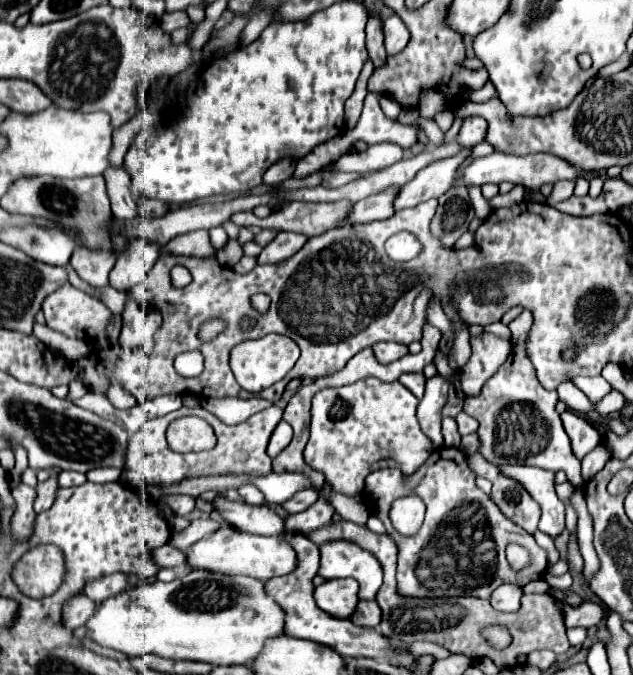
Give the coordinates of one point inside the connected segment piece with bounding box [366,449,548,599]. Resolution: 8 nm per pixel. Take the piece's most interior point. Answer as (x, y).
(459, 551)

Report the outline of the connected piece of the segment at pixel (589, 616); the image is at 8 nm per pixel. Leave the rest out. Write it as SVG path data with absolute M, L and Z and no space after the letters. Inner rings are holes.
M584 601L580 607L568 607L564 605L564 621L566 627L600 627L604 623L604 619L608 617L608 611L594 601Z

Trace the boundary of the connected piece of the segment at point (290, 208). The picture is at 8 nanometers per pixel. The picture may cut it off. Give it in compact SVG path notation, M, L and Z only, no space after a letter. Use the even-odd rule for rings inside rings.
M288 201L278 211L272 211L266 219L256 217L252 211L242 211L234 215L234 223L240 227L258 225L258 227L274 227L280 231L294 231L304 233L308 237L316 237L332 227L348 215L348 201L336 203L304 203L304 201Z

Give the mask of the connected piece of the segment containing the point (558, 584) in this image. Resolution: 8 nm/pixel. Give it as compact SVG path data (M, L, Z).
M544 575L544 579L550 583L550 587L556 587L556 589L564 589L564 587L570 587L572 585L572 575L560 575L560 577L552 577L552 575Z

